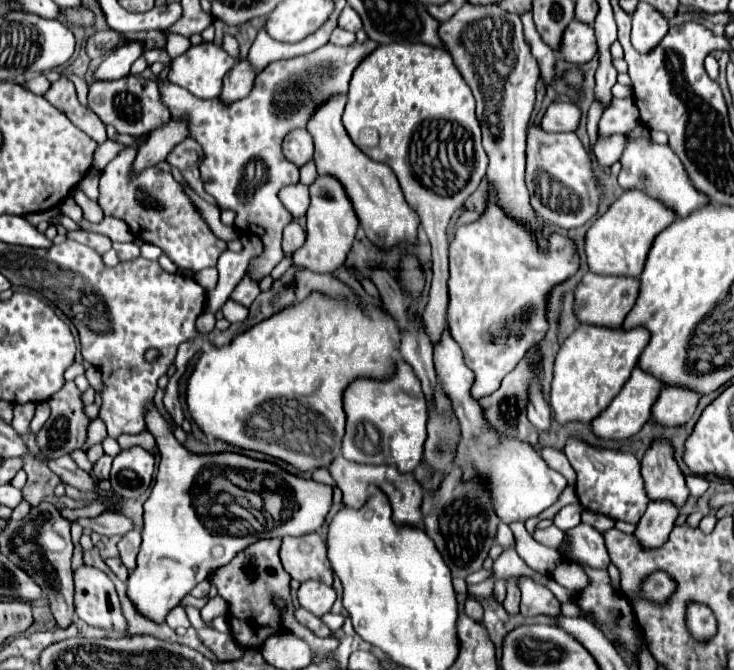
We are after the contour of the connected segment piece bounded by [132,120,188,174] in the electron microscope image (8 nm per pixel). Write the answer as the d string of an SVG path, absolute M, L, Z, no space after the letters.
M170 120L166 126L162 126L160 130L152 132L146 140L146 144L138 150L138 156L132 164L132 174L140 174L142 170L156 166L158 162L166 160L166 156L170 154L170 150L180 144L184 138L188 136L186 130L186 122L182 120Z

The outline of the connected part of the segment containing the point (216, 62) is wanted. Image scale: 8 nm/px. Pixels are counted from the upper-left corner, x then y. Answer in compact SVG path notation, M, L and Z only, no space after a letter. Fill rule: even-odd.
M202 42L172 60L168 80L186 88L196 98L216 98L222 88L222 78L234 62L222 46Z

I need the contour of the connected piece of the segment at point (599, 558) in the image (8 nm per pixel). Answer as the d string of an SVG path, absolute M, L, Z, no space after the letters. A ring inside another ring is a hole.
M578 524L566 530L566 548L574 560L590 568L608 568L610 558L604 546L604 536L590 524Z

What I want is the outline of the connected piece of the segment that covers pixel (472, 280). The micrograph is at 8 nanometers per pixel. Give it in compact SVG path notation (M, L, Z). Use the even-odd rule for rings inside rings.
M494 198L476 222L456 230L450 244L448 330L462 348L466 366L474 372L472 398L480 400L498 390L502 378L516 368L526 350L542 340L548 330L544 318L548 292L576 270L578 254L568 238L552 234L540 248L522 224L500 212Z

